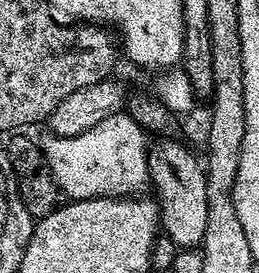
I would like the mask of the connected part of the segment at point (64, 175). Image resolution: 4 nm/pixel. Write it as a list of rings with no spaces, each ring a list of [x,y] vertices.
[[[120,114],[97,122],[97,126],[85,130],[85,134],[58,138],[44,135],[41,147],[60,193],[71,200],[92,200],[98,196],[125,198],[125,190],[129,189],[119,188],[119,142],[142,138],[145,134],[137,134],[138,128],[139,123],[133,117]]]

